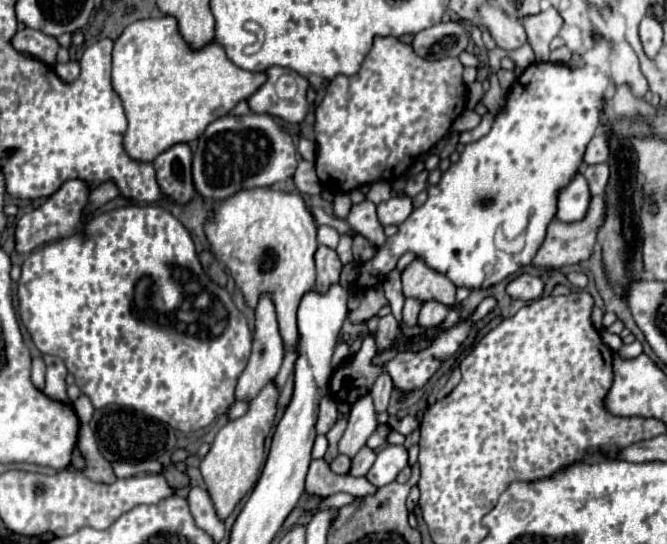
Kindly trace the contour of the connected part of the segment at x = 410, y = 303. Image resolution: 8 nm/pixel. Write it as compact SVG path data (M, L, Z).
M407 298L405 300L405 306L403 306L403 322L407 326L415 326L417 324L419 308L421 308L421 302L419 300L415 300L415 298Z

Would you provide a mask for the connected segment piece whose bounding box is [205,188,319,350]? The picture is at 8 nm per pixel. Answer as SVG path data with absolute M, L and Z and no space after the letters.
M255 188L255 190L239 190L231 198L221 200L213 208L213 216L205 220L205 234L215 258L231 272L235 286L241 290L245 306L255 310L259 296L269 294L279 322L279 334L283 338L285 350L297 348L299 330L297 330L297 308L303 294L315 288L315 250L317 250L317 224L315 218L305 204L301 194L291 194L273 188Z

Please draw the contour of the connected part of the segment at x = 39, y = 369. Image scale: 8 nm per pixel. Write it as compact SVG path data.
M33 358L33 368L31 368L31 380L33 384L43 390L45 386L45 362L41 358Z

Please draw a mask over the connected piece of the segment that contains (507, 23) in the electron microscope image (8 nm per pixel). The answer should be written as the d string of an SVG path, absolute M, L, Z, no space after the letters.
M483 4L477 14L477 22L485 26L495 40L495 44L503 50L515 50L527 42L527 34L523 30L523 24L503 14L503 10L493 8L491 4Z

